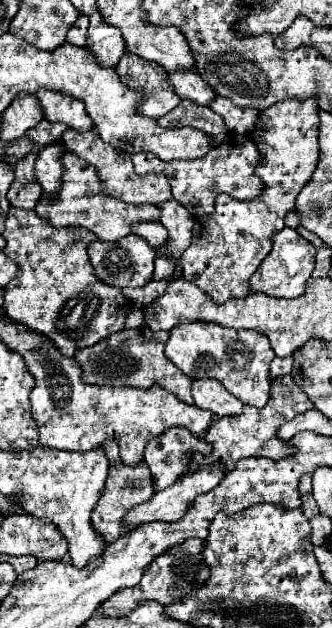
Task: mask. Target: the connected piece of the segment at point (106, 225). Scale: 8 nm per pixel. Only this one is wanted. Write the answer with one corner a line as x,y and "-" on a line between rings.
73,152
63,154
63,184
61,190
53,196
41,196
35,212
39,218
47,220
53,228
67,228
67,226
81,226
91,230
99,240
115,242
125,238
131,232
131,224
135,222
147,222
147,220
159,220
159,208
157,206
131,206
127,202
115,200
111,196
103,196
103,182
99,178
99,172
95,166
87,164

